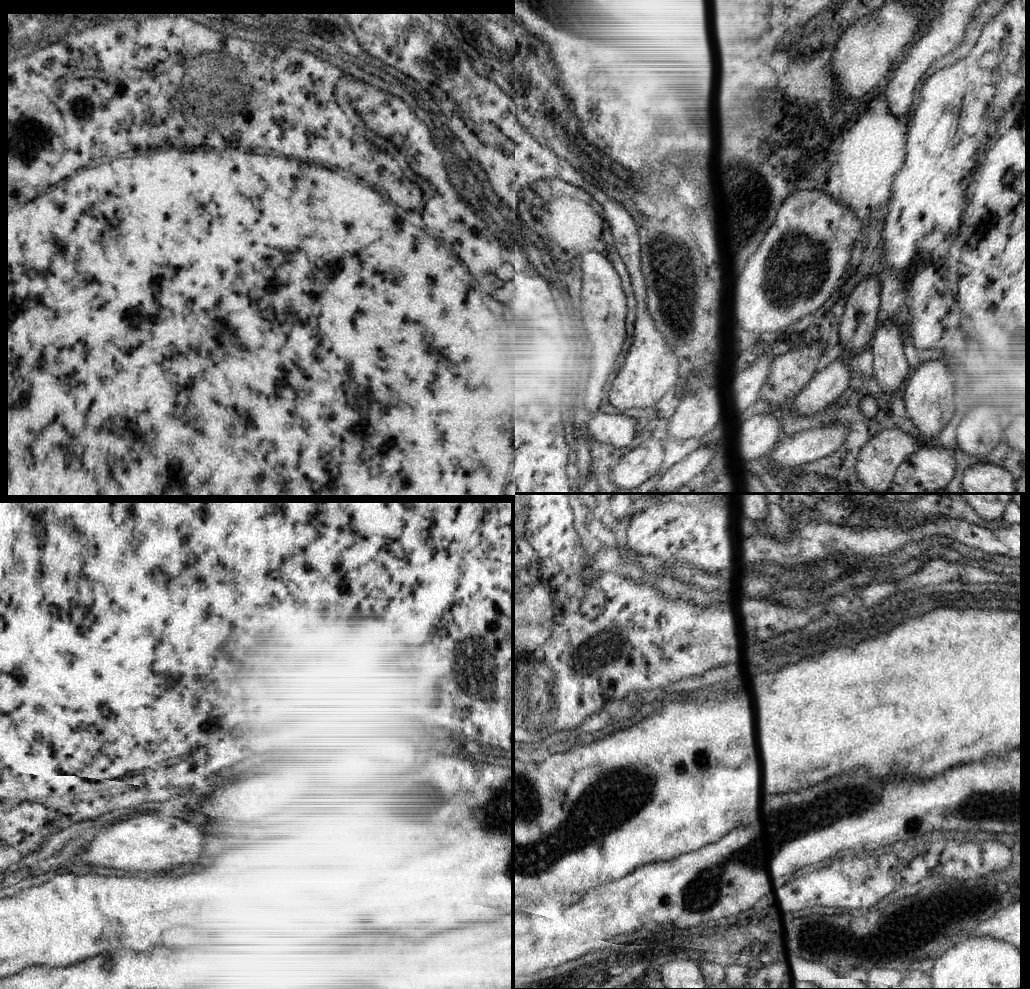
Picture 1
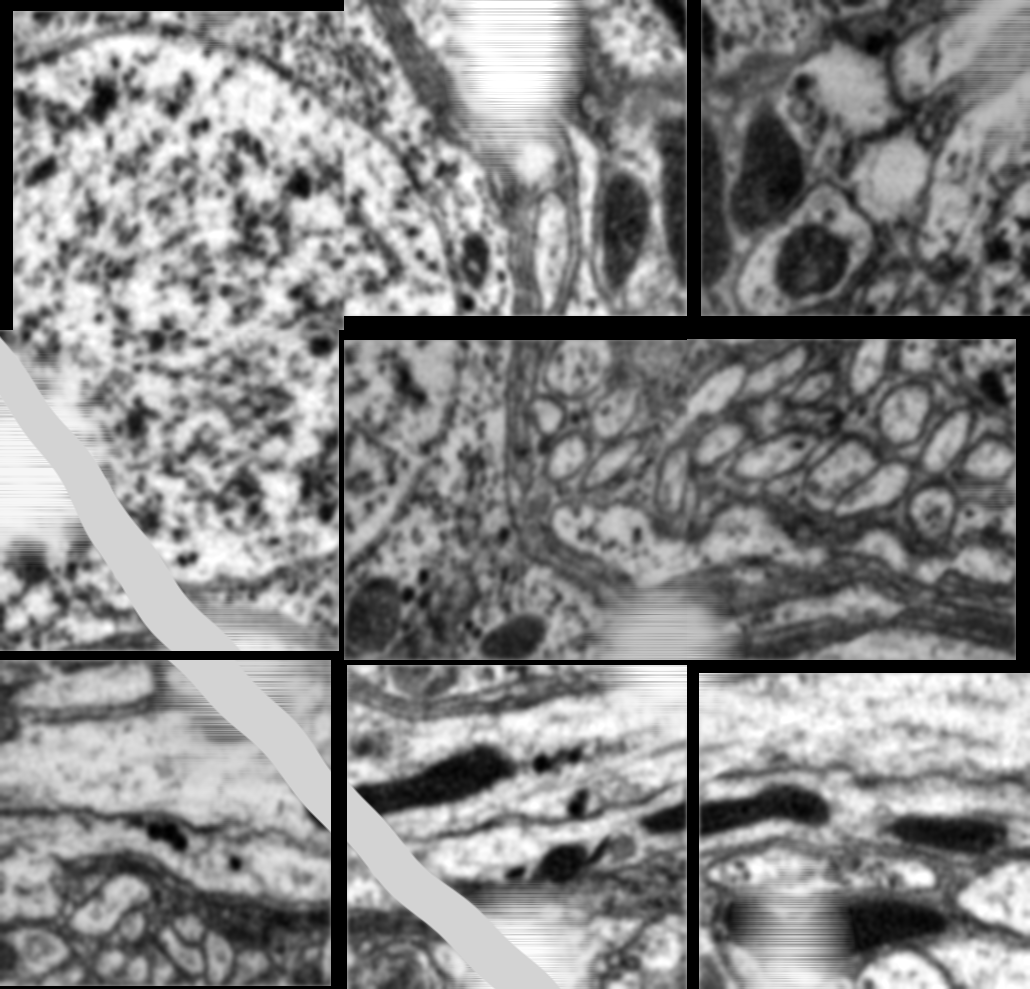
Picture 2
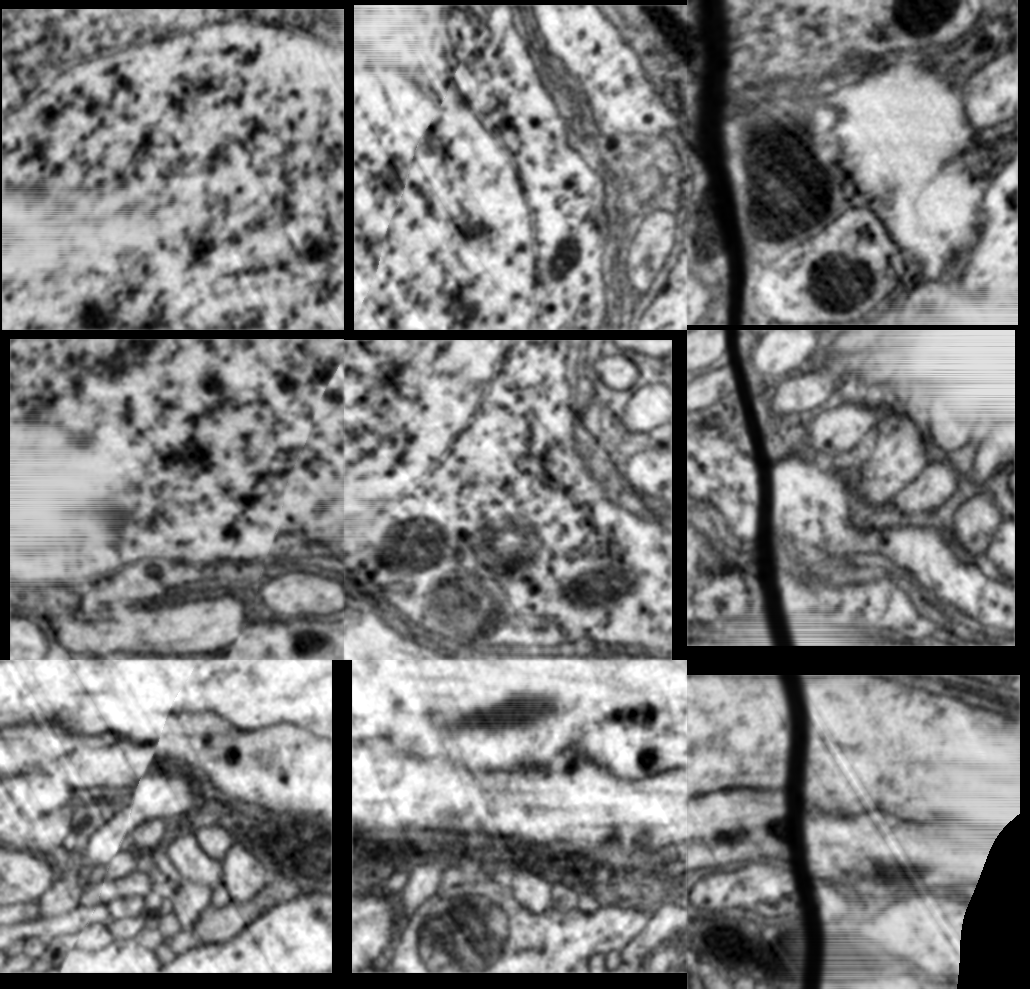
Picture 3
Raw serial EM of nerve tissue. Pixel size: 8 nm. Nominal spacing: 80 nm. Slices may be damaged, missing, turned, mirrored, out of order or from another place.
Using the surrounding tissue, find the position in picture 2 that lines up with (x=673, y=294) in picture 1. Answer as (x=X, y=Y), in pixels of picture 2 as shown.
(x=615, y=254)

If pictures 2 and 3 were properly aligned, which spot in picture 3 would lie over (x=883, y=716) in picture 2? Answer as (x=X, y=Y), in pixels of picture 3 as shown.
(x=831, y=762)

